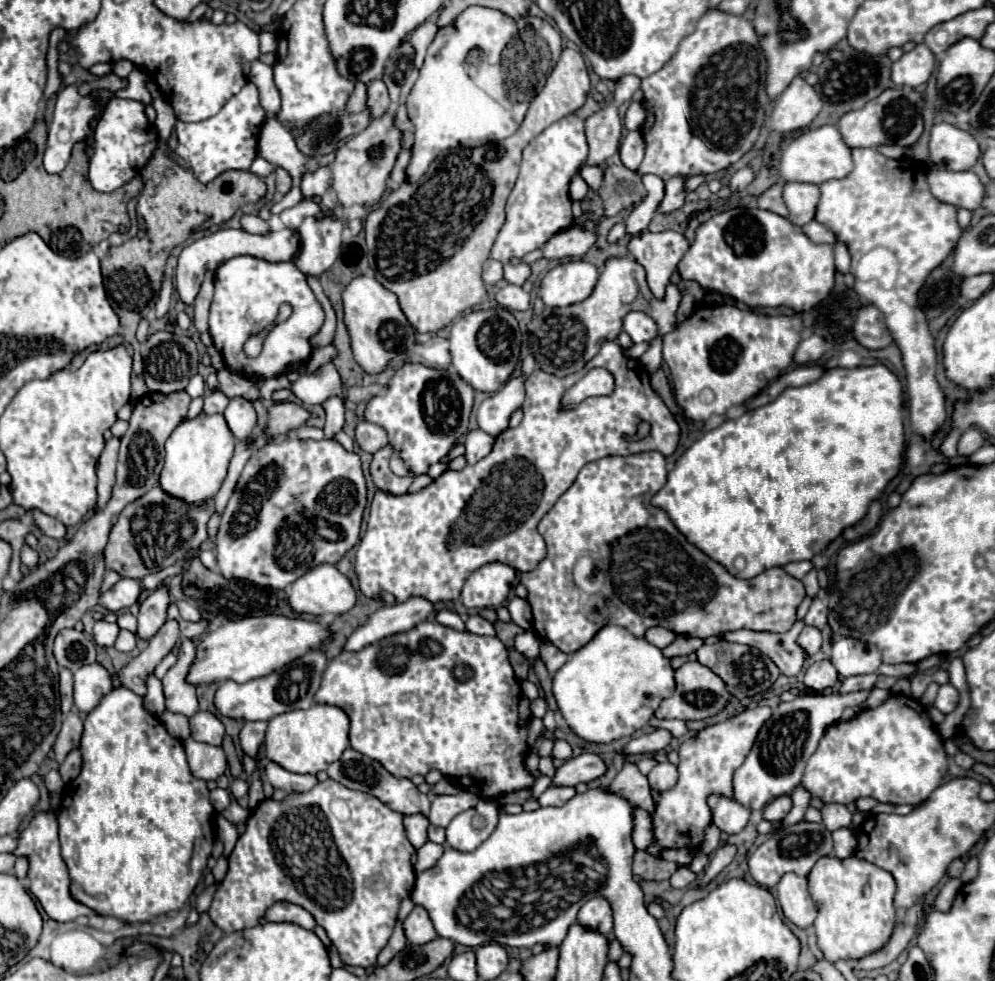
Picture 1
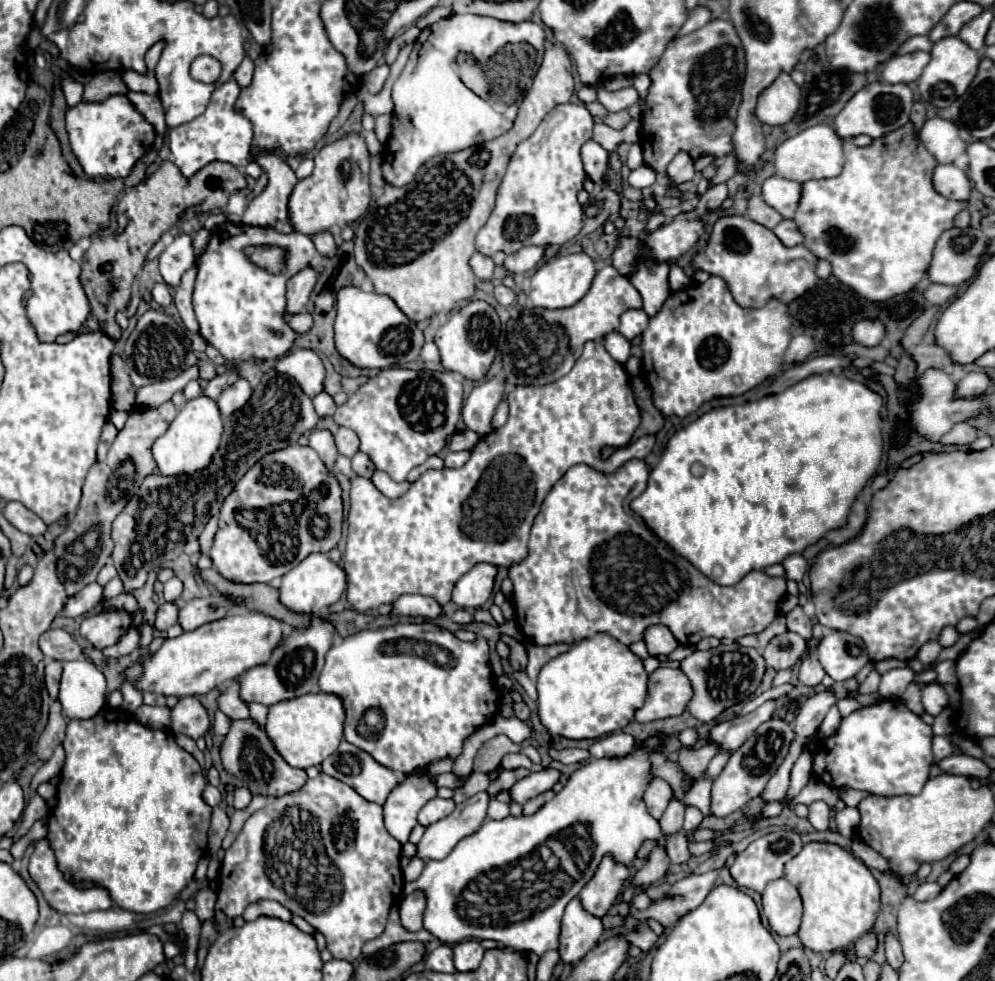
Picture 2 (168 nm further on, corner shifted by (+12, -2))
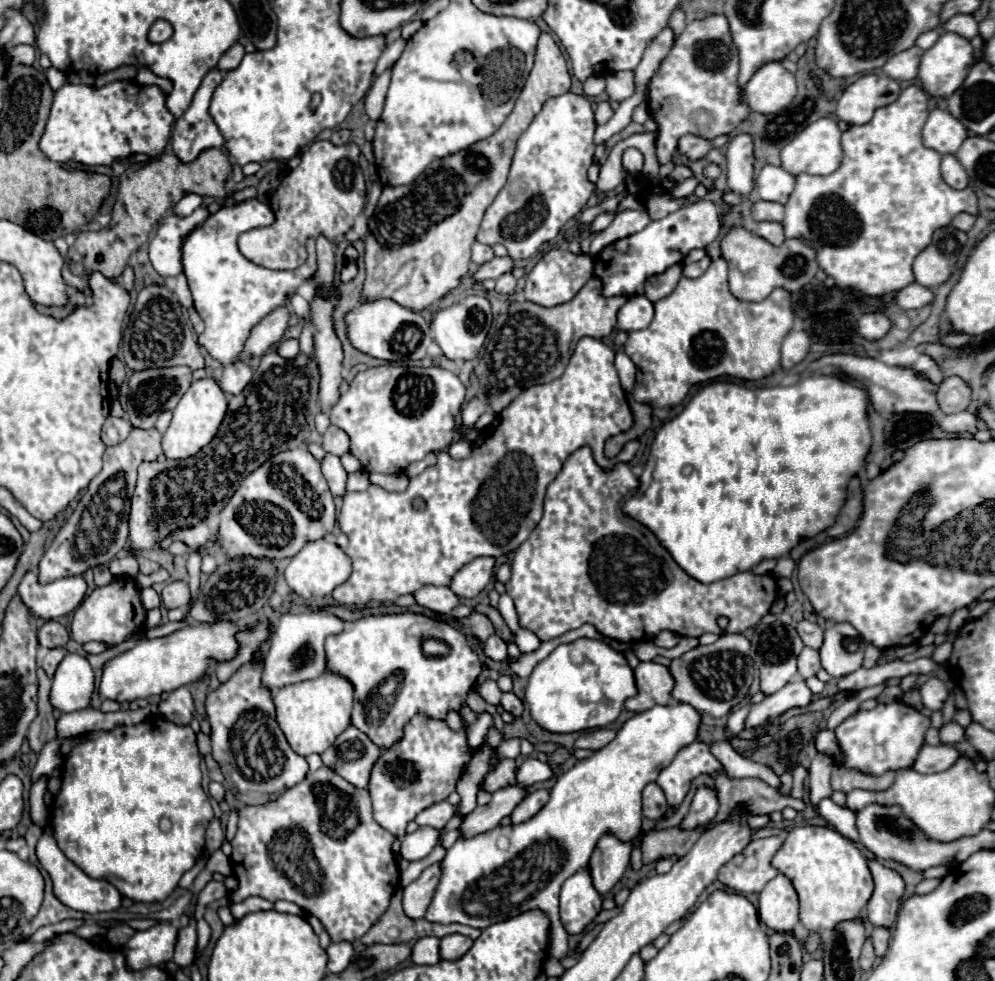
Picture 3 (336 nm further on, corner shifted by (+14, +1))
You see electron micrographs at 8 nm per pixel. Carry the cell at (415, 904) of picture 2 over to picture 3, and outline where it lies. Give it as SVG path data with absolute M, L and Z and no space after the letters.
M432 864L430 868L426 868L422 872L422 876L418 880L414 880L412 884L408 884L404 888L402 906L404 906L404 912L408 918L412 918L412 920L424 918L426 908L438 886L438 880L440 880L440 866Z

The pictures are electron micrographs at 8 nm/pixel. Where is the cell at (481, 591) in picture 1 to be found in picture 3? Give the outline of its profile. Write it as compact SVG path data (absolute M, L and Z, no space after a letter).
M476 558L456 572L450 588L458 598L476 598L490 582L492 572L494 558Z

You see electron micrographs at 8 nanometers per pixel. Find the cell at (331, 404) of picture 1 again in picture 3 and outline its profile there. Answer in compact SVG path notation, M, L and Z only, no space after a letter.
M332 454L324 456L324 460L322 460L322 474L328 480L330 492L334 496L344 496L346 494L346 470L340 464L338 456L332 456Z

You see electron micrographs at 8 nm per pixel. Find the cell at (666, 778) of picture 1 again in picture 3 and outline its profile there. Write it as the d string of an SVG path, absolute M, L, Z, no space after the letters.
M650 782L642 794L642 814L650 820L660 820L668 812L668 800L656 782Z

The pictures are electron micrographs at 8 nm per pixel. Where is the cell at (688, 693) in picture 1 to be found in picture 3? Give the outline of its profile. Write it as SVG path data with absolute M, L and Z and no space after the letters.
M640 662L634 670L638 696L630 698L624 706L630 712L644 712L654 708L656 704L670 704L672 702L672 672L656 662Z

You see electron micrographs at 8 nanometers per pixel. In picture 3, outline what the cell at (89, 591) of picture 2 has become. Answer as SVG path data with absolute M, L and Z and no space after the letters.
M26 572L18 586L18 594L34 616L56 620L74 612L82 604L86 588L88 586L82 576L62 578L42 586L36 580L36 572Z

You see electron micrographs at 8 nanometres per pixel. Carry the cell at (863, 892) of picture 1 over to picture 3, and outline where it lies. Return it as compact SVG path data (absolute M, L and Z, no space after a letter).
M794 828L784 846L772 858L772 866L792 880L800 896L800 922L808 932L822 934L844 920L860 918L874 892L874 880L866 856L832 828Z

